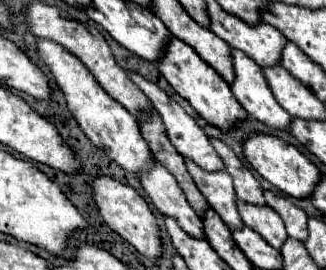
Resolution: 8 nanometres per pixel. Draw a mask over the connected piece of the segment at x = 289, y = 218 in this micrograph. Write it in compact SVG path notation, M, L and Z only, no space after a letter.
M265 191L265 201L271 209L275 209L281 215L289 237L299 241L307 239L307 215L303 209L295 207L287 197L275 195L273 191Z

